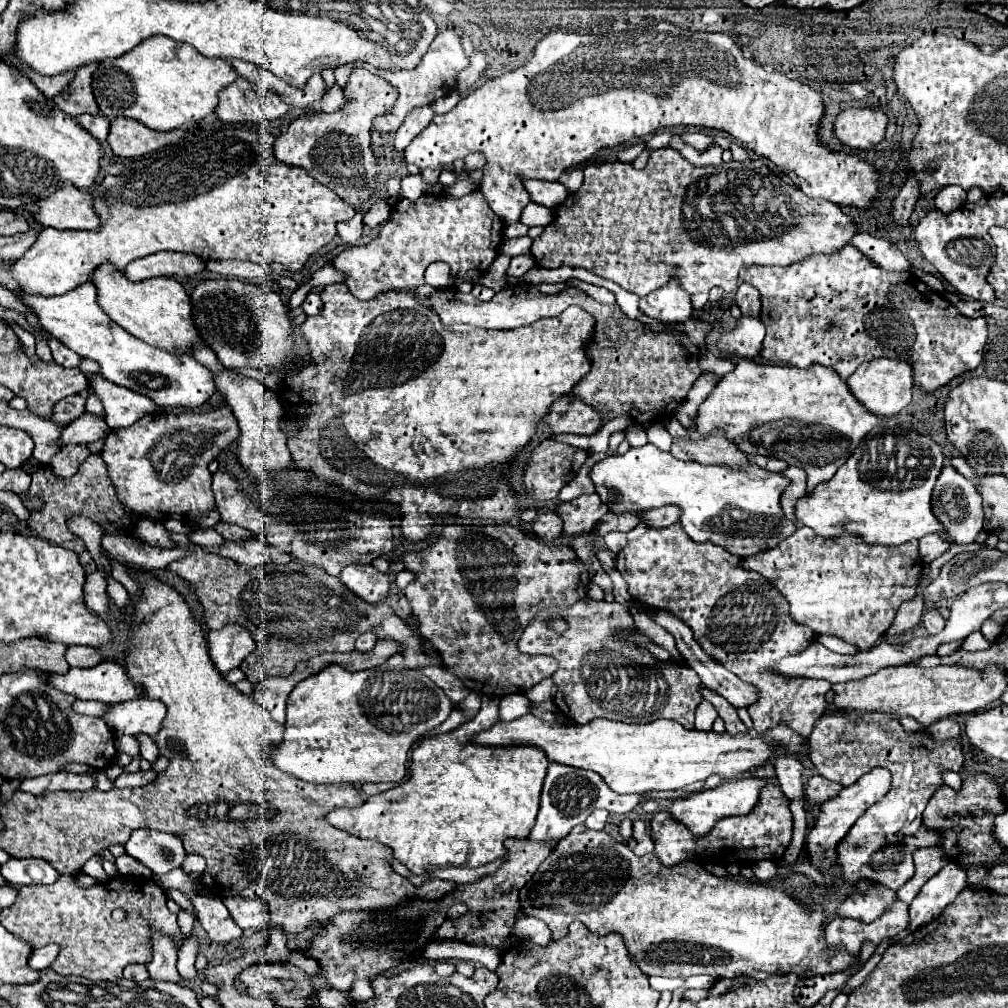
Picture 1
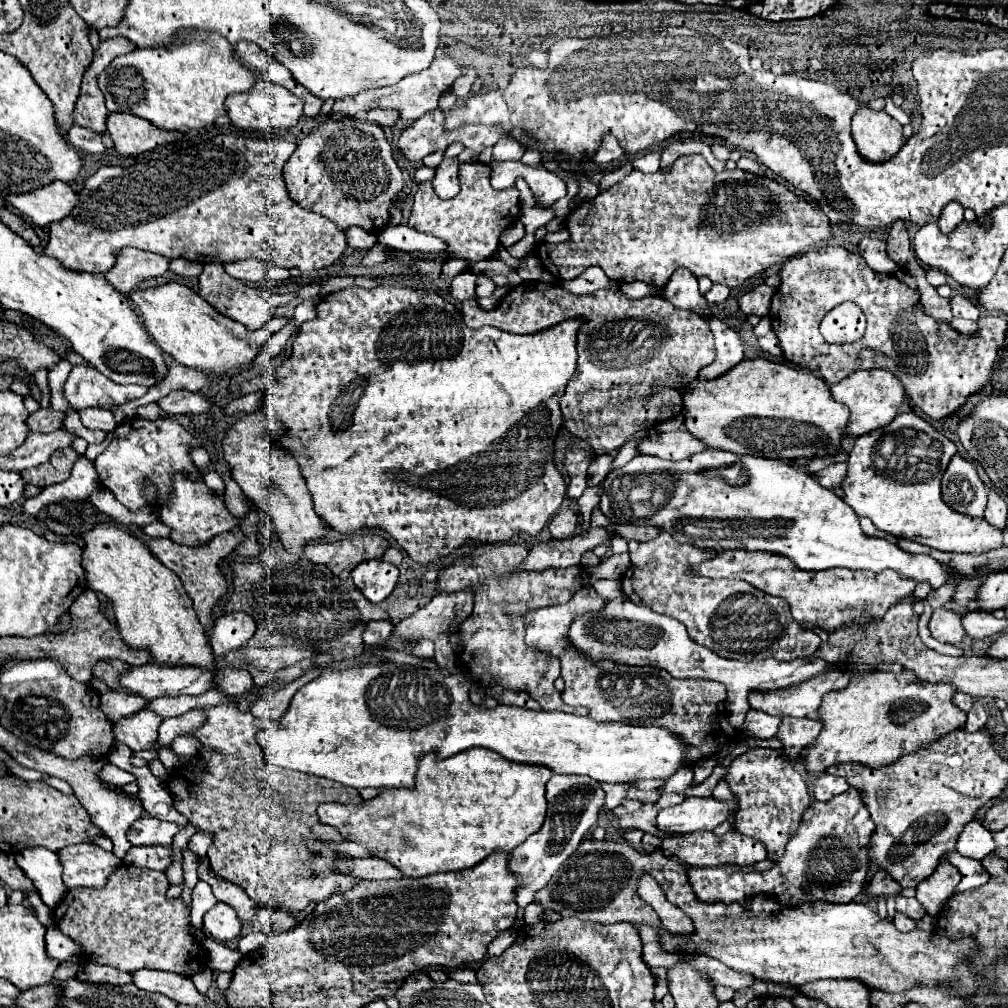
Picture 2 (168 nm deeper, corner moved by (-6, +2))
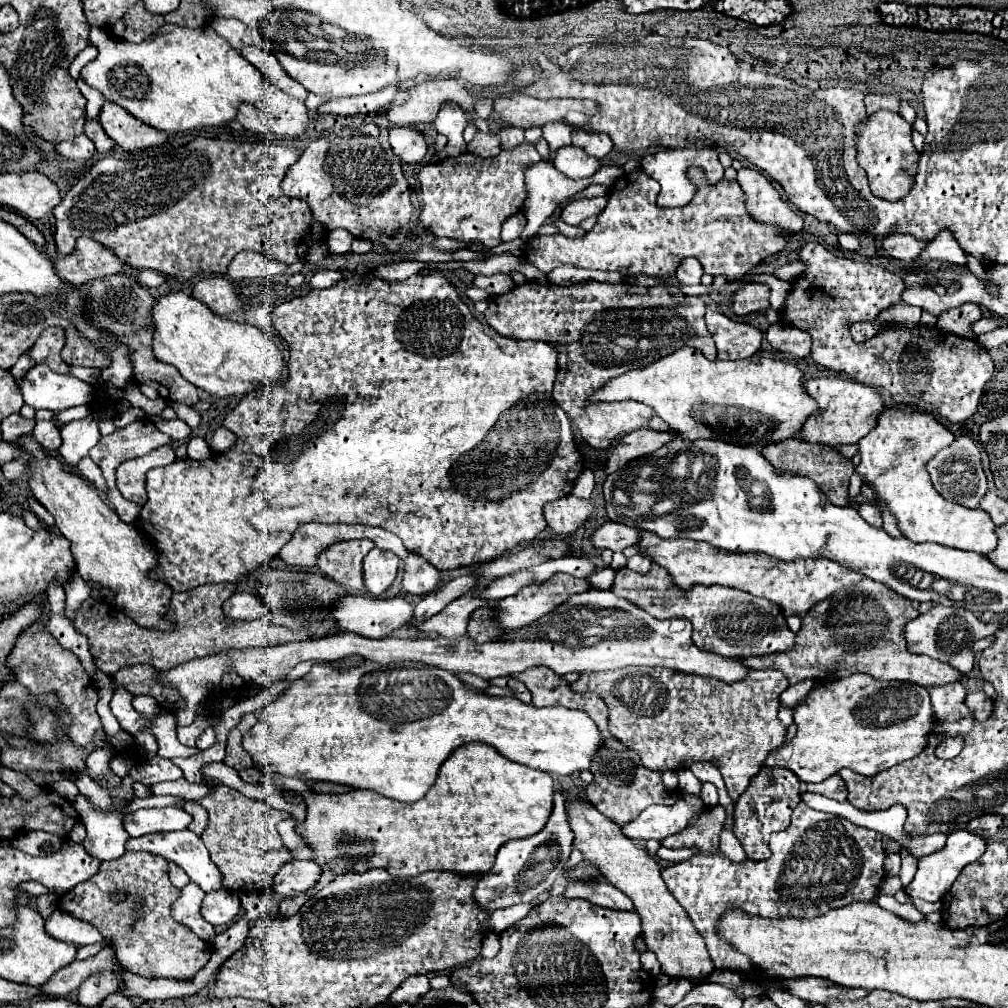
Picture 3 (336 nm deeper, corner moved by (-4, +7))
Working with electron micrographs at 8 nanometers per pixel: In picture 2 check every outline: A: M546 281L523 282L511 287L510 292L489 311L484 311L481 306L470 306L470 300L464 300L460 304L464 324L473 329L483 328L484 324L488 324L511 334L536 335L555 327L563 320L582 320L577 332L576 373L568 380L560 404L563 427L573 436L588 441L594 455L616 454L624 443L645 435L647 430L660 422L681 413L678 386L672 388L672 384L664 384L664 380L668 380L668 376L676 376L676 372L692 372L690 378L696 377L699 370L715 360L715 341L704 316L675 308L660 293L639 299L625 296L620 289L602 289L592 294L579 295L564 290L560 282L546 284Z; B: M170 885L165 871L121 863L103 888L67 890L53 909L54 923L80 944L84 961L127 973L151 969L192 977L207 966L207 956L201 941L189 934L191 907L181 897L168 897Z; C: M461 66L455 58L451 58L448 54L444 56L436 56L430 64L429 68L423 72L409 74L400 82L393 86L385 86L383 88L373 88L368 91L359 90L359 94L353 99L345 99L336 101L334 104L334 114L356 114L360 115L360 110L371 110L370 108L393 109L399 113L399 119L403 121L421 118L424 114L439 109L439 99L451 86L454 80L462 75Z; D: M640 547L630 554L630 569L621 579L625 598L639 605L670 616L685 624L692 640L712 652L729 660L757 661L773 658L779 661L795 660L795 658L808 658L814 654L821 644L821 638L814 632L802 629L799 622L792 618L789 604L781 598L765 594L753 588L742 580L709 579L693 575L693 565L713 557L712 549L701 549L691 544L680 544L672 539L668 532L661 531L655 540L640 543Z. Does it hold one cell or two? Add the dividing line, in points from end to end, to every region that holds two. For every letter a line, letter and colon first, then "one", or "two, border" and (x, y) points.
A: one
B: one
C: one
D: one

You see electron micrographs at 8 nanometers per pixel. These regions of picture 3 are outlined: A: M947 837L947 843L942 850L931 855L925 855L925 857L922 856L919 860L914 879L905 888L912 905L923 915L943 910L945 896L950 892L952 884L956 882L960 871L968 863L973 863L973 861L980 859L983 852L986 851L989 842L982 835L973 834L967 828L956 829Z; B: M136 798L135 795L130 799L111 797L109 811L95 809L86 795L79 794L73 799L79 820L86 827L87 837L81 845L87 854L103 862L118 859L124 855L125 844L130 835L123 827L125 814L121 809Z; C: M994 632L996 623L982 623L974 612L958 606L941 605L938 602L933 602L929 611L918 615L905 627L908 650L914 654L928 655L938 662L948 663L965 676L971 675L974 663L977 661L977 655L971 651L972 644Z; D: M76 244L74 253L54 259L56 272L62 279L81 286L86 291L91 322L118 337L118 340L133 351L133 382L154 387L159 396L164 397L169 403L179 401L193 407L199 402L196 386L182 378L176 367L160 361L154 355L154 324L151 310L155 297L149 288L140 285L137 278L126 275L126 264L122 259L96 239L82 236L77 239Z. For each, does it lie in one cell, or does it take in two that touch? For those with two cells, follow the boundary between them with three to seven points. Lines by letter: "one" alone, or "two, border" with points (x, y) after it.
A: two, border (909, 898), (916, 897), (928, 901), (940, 900), (943, 902)
B: one
C: one
D: two, border (123, 272), (89, 280), (80, 285)

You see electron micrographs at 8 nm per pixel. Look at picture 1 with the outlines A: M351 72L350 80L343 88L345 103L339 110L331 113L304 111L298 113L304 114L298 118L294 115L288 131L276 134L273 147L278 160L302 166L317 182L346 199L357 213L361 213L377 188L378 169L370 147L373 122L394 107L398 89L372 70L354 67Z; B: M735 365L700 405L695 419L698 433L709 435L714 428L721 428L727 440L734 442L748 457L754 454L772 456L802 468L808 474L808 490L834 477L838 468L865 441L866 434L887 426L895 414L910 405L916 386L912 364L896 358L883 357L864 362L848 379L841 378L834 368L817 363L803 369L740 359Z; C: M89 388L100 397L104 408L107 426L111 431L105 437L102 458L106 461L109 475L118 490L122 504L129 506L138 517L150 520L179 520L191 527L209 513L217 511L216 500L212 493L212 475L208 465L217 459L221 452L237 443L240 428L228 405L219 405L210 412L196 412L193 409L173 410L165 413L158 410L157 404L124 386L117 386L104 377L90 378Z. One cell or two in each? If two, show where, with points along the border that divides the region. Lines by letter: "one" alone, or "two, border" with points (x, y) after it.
A: one
B: two, border (846, 379), (845, 382), (849, 389), (868, 409), (878, 415), (890, 418)
C: two, border (158, 411), (140, 417), (132, 425), (111, 429)

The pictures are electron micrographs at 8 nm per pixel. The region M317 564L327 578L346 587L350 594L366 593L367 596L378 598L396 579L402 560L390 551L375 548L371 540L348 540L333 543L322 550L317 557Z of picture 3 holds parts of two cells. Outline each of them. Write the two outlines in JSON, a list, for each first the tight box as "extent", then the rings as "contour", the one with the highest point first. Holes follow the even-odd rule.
[{"extent":[318,540,375,594],"contour":[[[371,540],[333,543],[318,555],[318,569],[327,578],[346,587],[350,594],[364,593],[363,559],[374,548],[375,544]]]},{"extent":[363,549,402,598],"contour":[[[371,549],[363,559],[364,593],[378,598],[392,585],[402,567],[402,560],[394,553],[383,549]]]}]

